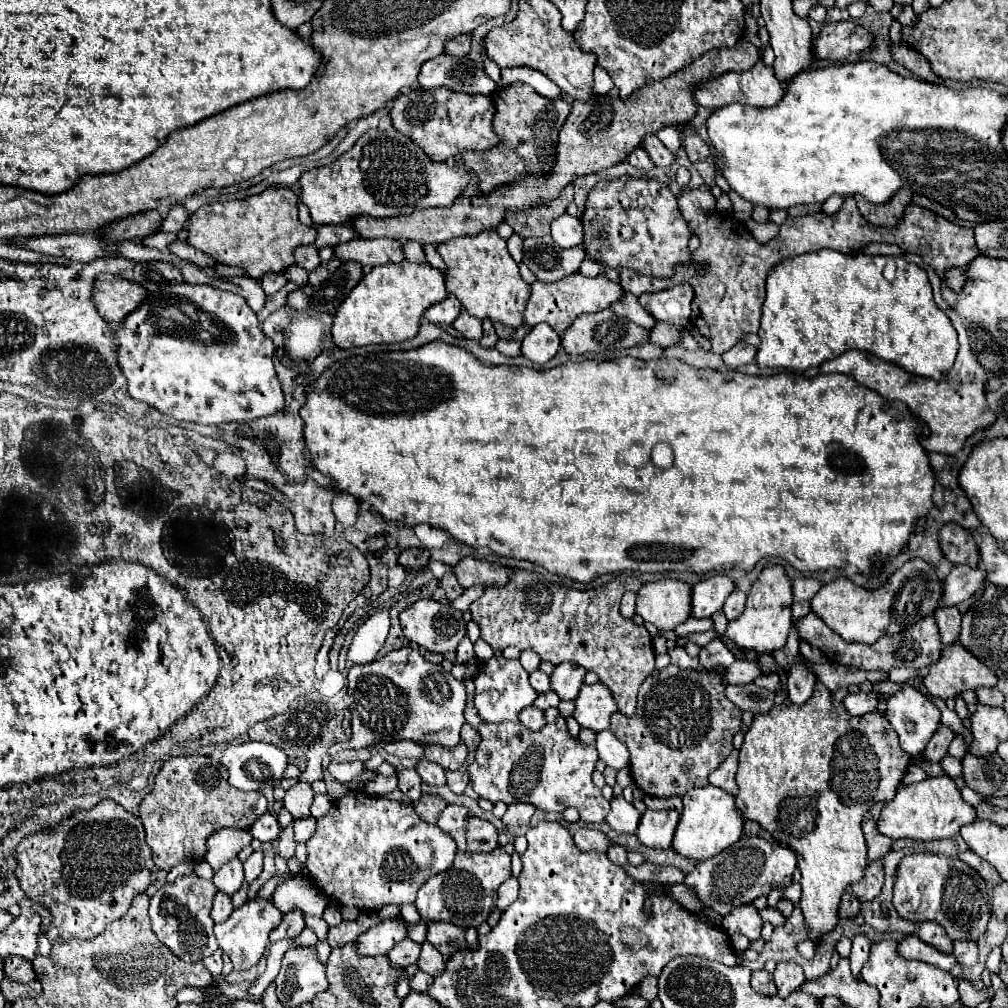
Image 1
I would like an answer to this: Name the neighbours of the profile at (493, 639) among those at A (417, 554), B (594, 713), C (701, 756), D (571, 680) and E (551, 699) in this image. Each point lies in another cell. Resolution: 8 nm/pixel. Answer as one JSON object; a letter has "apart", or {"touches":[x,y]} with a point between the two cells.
{"A":"apart","B":{"touches":[612,693]},"C":{"touches":[636,698]},"D":{"touches":[574,663]},"E":"apart"}

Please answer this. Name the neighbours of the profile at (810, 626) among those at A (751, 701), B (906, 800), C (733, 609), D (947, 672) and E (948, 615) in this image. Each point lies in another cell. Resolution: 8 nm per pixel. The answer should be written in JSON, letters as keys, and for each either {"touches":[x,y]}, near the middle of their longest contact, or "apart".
{"A":"apart","B":"apart","C":"apart","D":{"touches":[935,661]},"E":{"touches":[938,629]}}

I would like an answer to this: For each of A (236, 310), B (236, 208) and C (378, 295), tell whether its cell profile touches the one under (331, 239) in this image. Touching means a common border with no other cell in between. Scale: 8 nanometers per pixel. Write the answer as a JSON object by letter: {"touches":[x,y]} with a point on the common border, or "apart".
{"A":"apart","B":{"touches":[315,235]},"C":"apart"}

